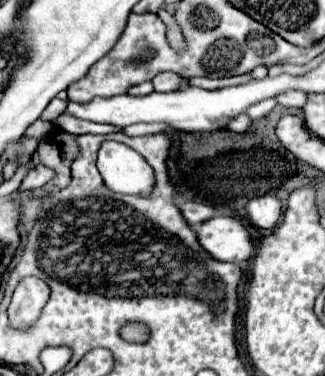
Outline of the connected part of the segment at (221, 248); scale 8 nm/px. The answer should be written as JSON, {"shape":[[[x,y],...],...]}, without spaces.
{"shape":[[[214,217],[204,221],[198,229],[200,245],[218,261],[248,261],[256,247],[250,231],[238,217]]]}

